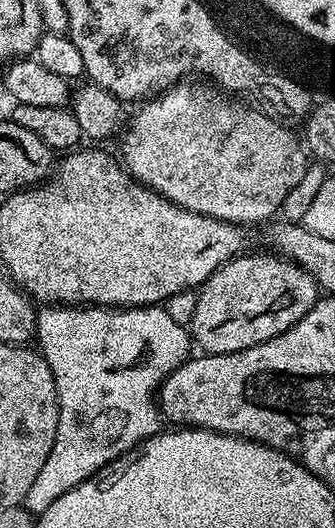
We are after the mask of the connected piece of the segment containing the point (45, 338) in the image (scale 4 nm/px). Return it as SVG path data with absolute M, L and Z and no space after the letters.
M42 307L36 313L36 342L43 359L48 363L48 367L54 376L56 385L56 395L58 396L58 426L56 427L56 439L52 443L52 451L48 459L44 459L44 467L40 467L40 475L28 487L30 497L30 510L39 510L47 506L47 502L60 499L72 487L84 483L93 473L99 473L102 468L118 457L123 457L131 449L137 449L142 442L147 441L155 433L159 432L158 417L160 409L156 404L156 394L162 388L162 382L169 377L172 371L176 371L192 353L192 339L188 334L185 324L177 325L172 321L170 315L166 314L162 307L143 307L141 309L111 309L109 307Z

